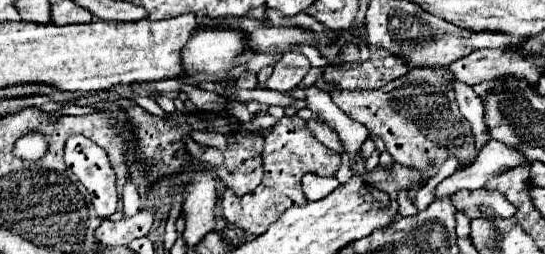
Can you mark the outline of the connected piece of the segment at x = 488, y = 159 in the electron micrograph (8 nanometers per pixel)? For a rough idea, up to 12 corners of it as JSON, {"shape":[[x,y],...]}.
{"shape":[[491,140],[475,162],[445,178],[435,198],[487,180],[527,164],[513,146]]}

